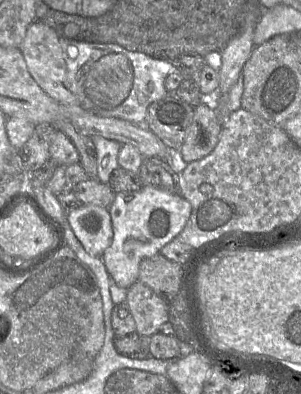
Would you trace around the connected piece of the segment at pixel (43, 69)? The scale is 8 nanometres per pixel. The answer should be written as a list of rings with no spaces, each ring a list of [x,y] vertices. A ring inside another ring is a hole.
[[[35,20],[27,28],[25,37],[20,44],[20,51],[26,62],[28,71],[40,88],[58,103],[77,105],[77,100],[69,88],[66,63],[62,56],[60,36],[45,23]]]

